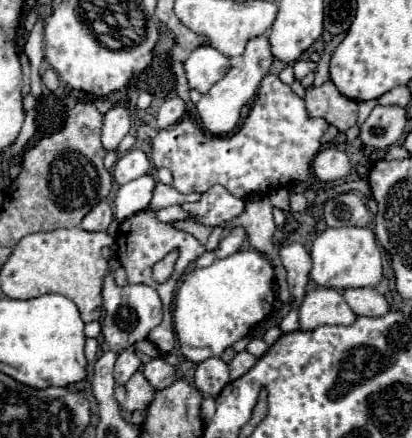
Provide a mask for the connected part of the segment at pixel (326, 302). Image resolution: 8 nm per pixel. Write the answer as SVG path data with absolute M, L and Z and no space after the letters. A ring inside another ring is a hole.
M315 288L309 290L299 304L299 324L301 330L315 330L317 326L335 324L349 326L355 322L353 310L349 310L343 294L335 288Z

